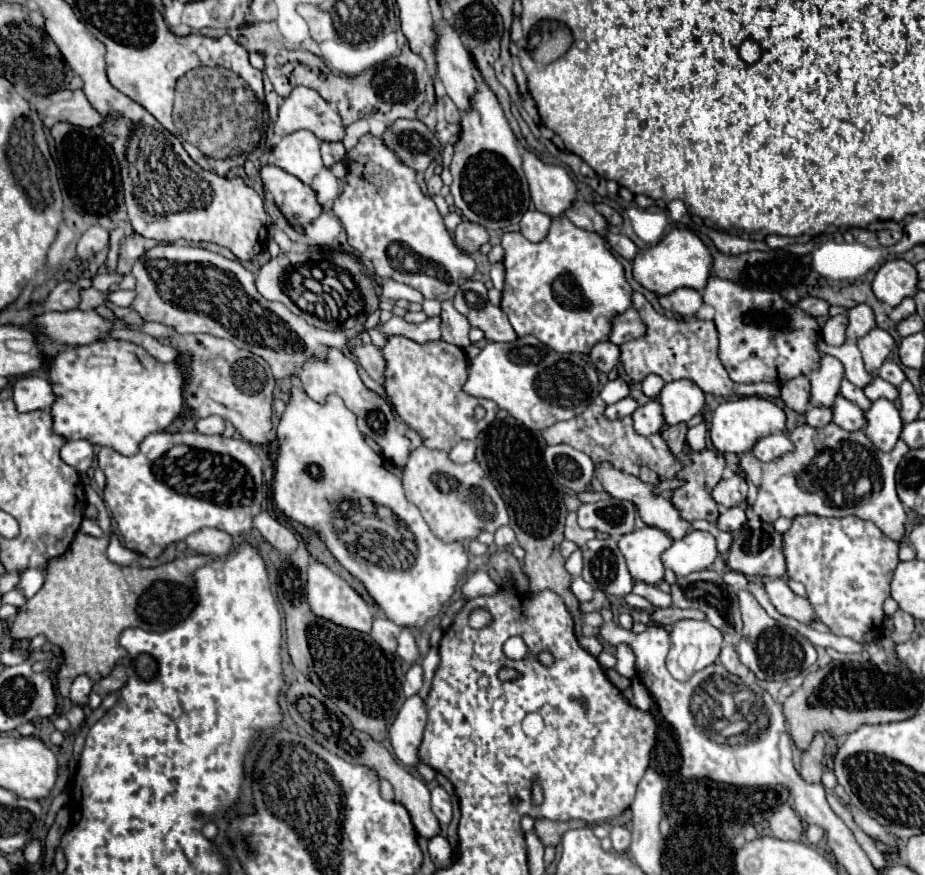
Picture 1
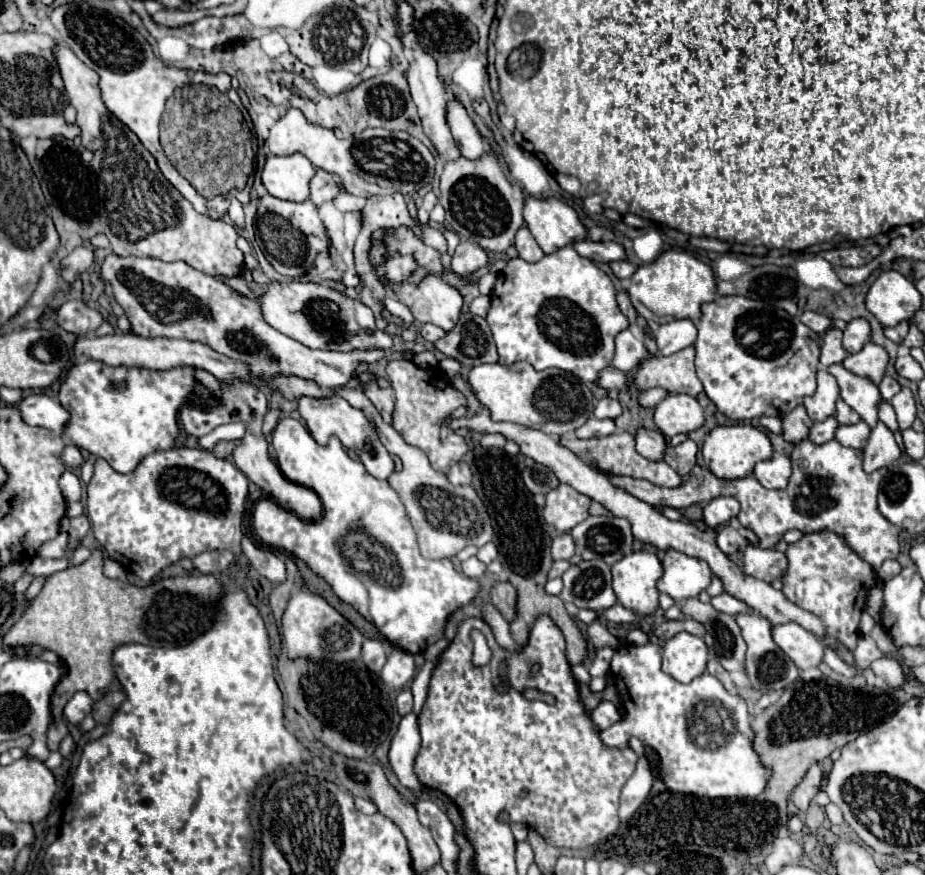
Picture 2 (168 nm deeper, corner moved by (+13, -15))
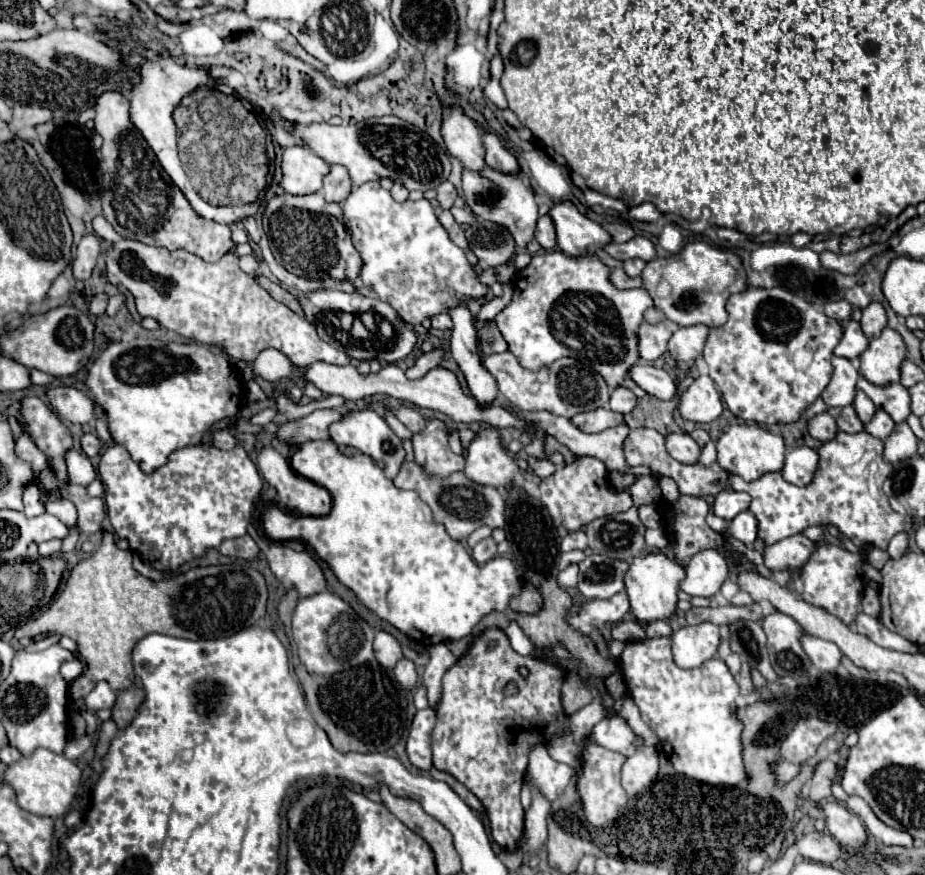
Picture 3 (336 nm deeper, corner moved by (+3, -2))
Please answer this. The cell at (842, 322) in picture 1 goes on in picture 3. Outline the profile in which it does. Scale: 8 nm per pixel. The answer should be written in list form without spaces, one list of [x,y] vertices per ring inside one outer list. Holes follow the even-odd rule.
[[[849,321],[843,329],[843,337],[835,349],[835,355],[845,359],[857,359],[865,351],[865,347],[869,347],[869,339],[861,331],[861,325],[857,321]]]

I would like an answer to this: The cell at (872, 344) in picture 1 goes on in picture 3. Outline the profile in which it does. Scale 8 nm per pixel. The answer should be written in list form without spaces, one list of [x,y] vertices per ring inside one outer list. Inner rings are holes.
[[[885,327],[877,339],[873,339],[867,351],[861,355],[861,377],[877,387],[885,387],[891,383],[899,383],[901,377],[901,363],[907,355],[903,337]]]

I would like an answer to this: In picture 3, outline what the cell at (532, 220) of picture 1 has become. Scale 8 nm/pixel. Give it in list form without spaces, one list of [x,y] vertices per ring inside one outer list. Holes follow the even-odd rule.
[[[543,215],[539,217],[537,221],[537,231],[535,231],[535,239],[541,243],[543,249],[555,249],[557,245],[557,239],[555,239],[555,227],[553,227],[553,221],[549,219],[549,215]]]

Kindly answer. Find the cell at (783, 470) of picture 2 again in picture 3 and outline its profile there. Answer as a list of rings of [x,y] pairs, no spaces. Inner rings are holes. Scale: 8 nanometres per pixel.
[[[809,447],[791,449],[791,451],[787,451],[785,467],[781,469],[783,479],[793,485],[805,487],[813,481],[813,475],[817,471],[817,463],[819,463],[819,455],[815,449],[809,449]]]

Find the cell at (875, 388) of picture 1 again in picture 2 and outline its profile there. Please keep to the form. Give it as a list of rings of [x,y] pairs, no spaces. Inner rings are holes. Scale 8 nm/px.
[[[881,402],[879,404],[879,420],[889,428],[889,430],[897,430],[897,420],[895,420],[895,410],[891,408],[889,402]]]

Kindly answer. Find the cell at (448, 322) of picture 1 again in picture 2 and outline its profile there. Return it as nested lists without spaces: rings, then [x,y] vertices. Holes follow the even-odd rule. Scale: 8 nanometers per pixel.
[[[425,324],[425,326],[421,326],[421,336],[429,342],[437,342],[439,338],[445,336],[445,332],[443,332],[443,328],[439,328],[435,324]]]

